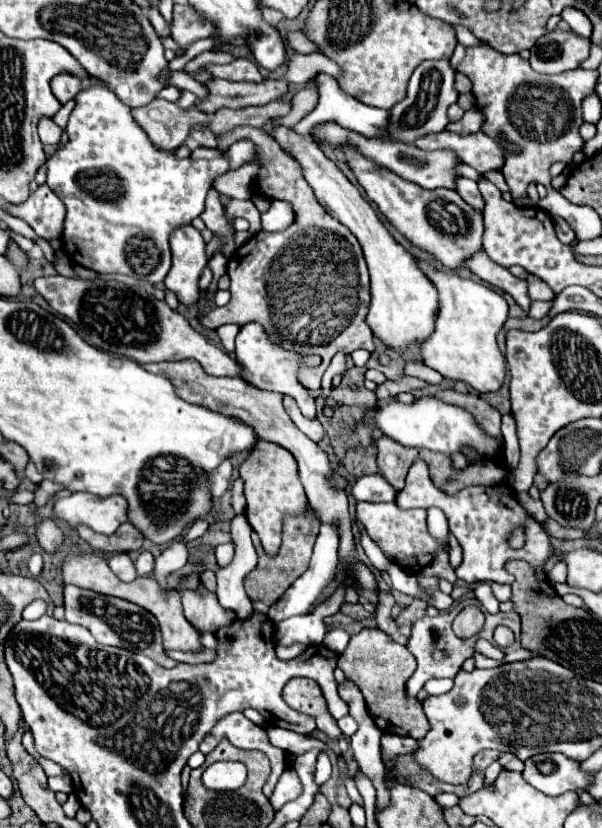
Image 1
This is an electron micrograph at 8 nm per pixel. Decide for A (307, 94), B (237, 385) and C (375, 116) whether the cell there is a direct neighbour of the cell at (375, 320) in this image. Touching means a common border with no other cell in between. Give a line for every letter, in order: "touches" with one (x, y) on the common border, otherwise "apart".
A: touches (283, 125)
B: apart
C: touches (301, 133)

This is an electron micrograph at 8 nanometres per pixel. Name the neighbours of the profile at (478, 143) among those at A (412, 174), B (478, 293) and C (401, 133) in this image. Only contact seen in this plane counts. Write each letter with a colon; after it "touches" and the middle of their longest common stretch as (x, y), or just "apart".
A: touches (439, 149)
B: apart
C: touches (429, 134)

